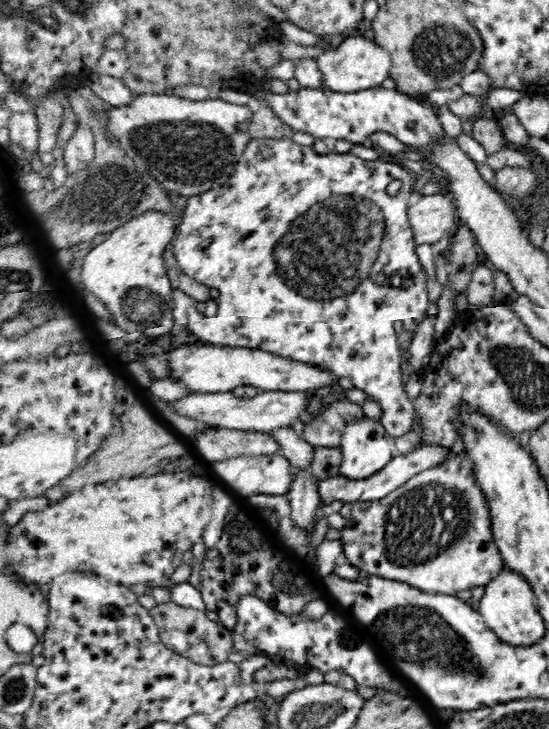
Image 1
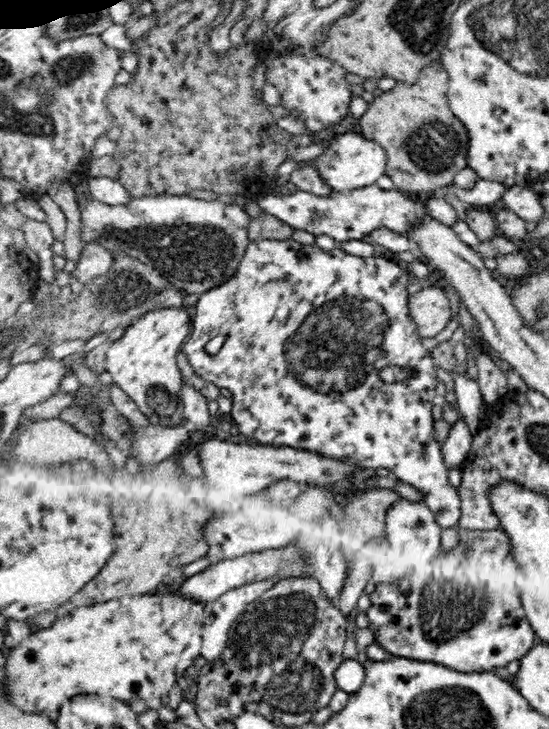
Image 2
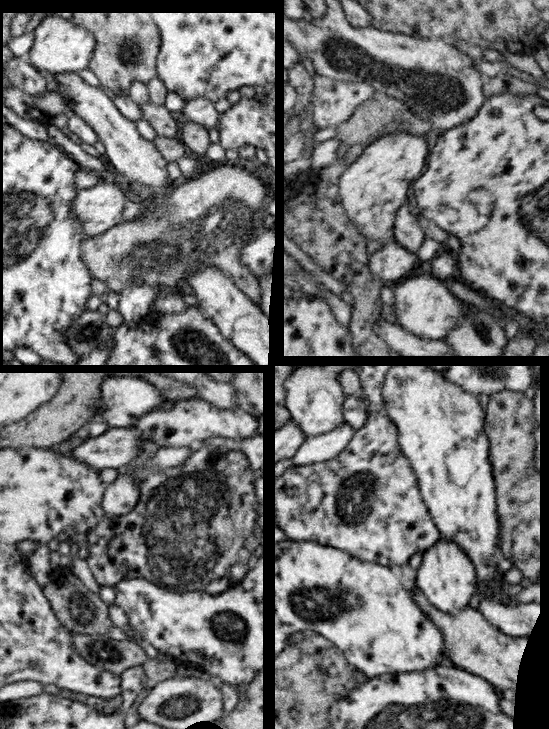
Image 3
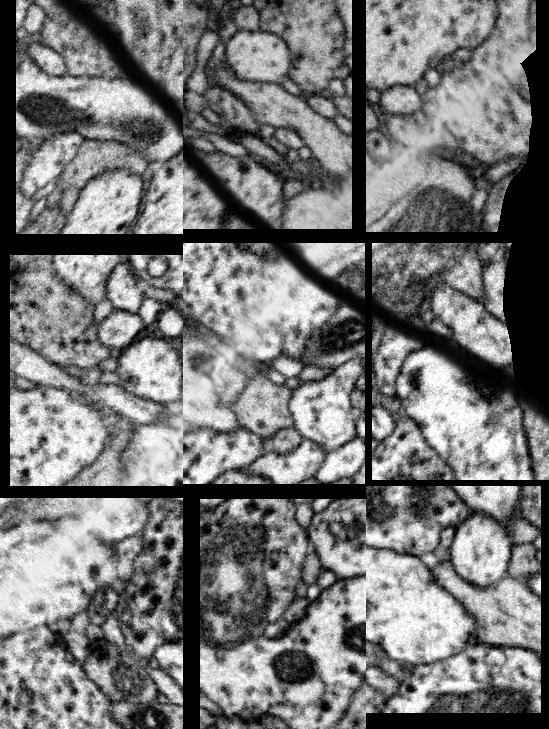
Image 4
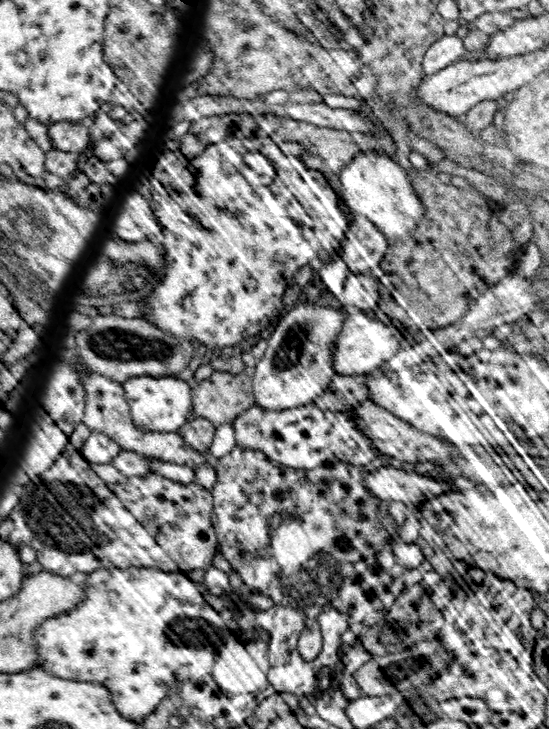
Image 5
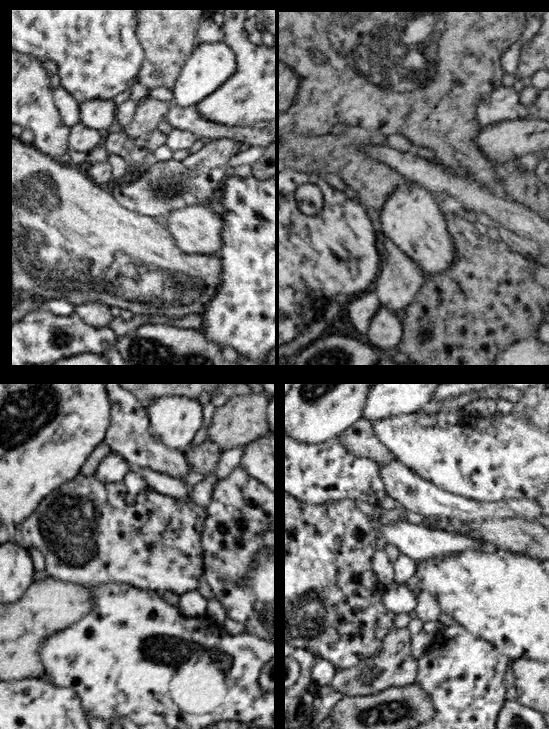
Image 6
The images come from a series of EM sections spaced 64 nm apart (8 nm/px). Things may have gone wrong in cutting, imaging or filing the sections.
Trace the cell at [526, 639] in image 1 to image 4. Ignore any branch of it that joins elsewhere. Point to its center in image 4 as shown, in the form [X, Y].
[480, 552]

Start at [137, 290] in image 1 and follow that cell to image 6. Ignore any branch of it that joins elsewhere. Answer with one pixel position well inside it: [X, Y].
[411, 217]

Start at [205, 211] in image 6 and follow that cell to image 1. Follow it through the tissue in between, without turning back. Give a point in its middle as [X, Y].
[432, 218]

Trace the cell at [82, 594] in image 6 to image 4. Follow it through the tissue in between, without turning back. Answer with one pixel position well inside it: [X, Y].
[509, 615]

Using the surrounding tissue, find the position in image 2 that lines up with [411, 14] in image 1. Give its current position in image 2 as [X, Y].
[400, 112]

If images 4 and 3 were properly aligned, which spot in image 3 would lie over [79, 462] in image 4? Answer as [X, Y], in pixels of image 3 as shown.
[39, 398]

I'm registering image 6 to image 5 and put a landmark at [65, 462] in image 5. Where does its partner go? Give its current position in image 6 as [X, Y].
[84, 477]

